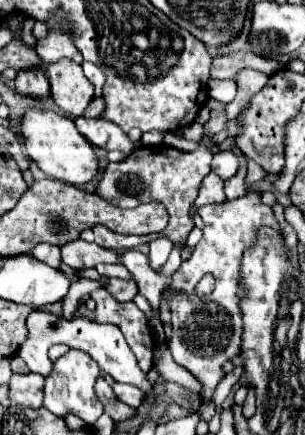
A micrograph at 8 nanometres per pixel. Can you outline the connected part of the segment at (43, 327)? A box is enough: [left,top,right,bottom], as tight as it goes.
[17,311,155,399]

